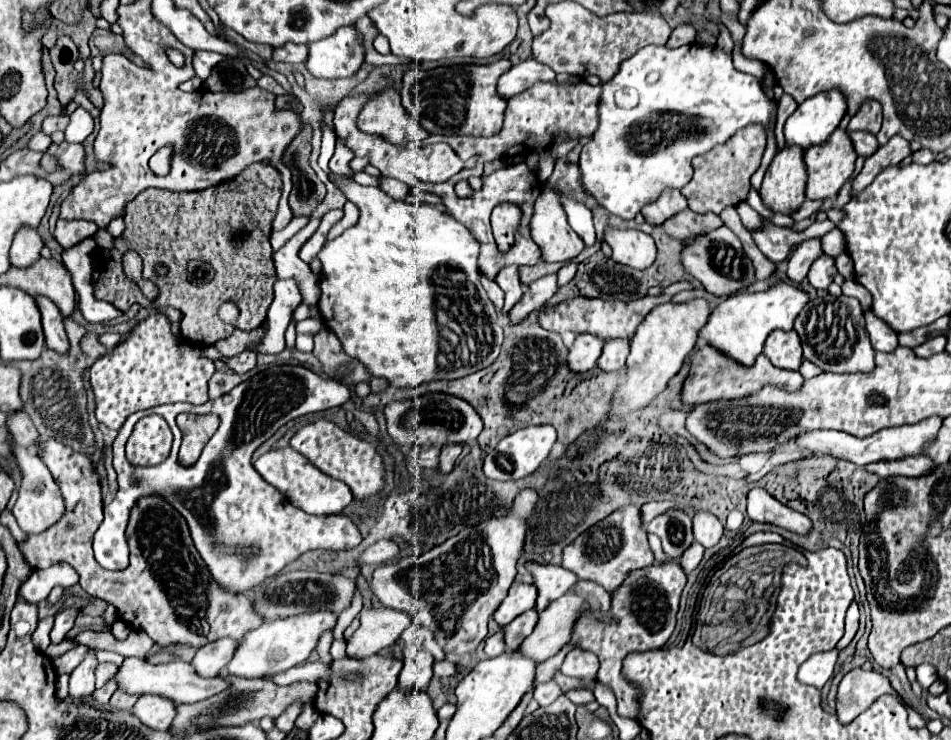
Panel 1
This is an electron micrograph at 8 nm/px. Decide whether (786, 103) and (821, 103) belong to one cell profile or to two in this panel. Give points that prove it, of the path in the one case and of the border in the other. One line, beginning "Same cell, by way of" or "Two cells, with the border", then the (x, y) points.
Two cells, with the border (786, 146), (786, 138), (784, 138), (784, 126), (786, 125), (786, 120), (796, 111), (796, 108), (798, 108), (799, 105)

